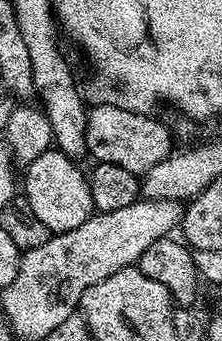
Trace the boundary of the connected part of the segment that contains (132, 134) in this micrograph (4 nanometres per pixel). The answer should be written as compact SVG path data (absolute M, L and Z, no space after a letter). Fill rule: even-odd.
M107 104L91 107L86 120L88 154L94 156L97 163L118 164L137 176L150 172L154 164L162 164L162 160L166 160L174 150L171 132L150 115L148 112Z

